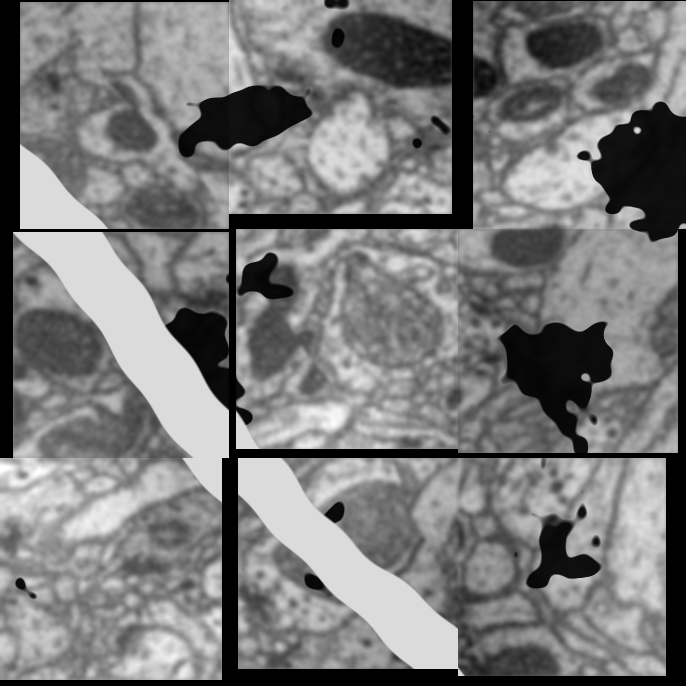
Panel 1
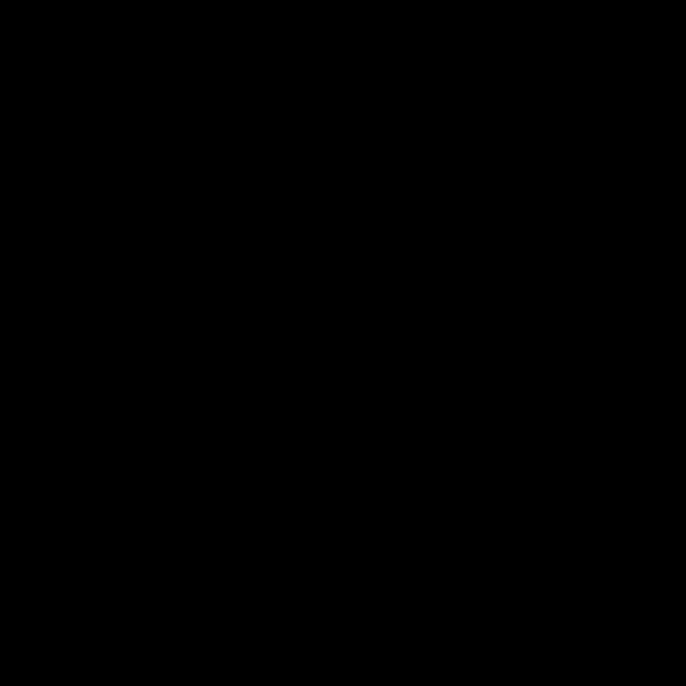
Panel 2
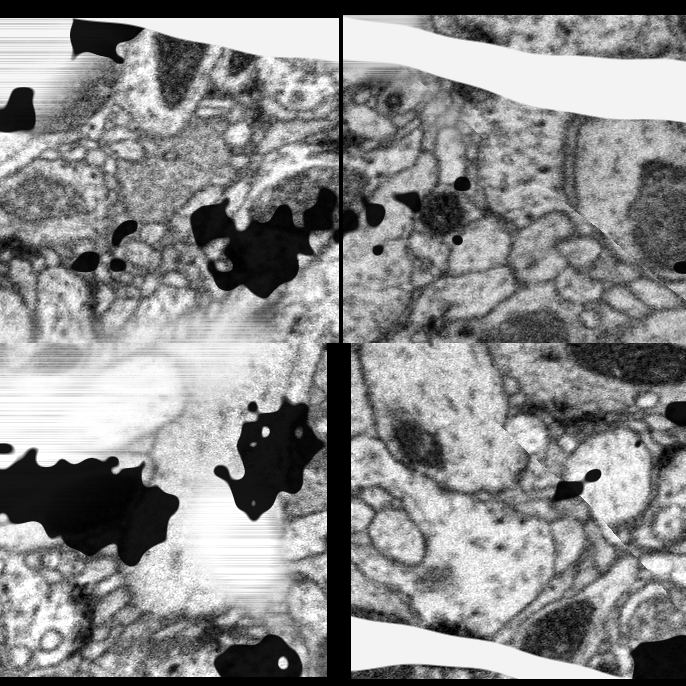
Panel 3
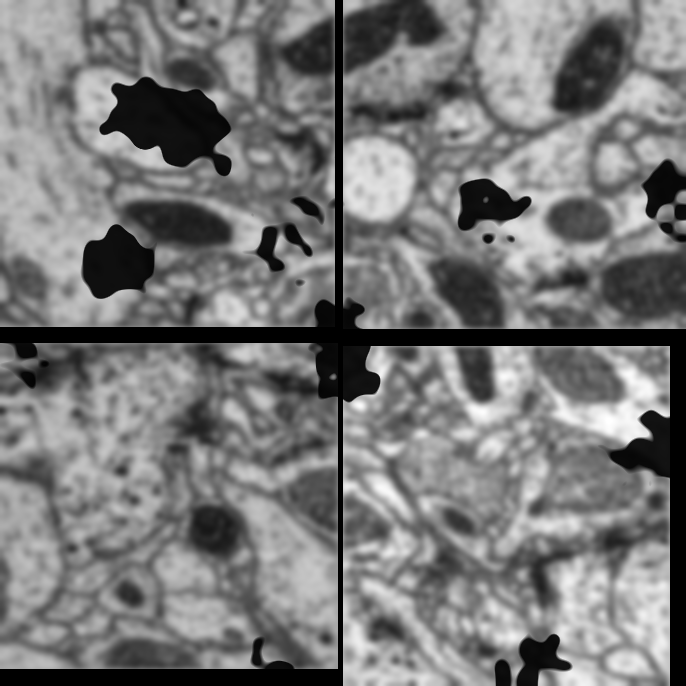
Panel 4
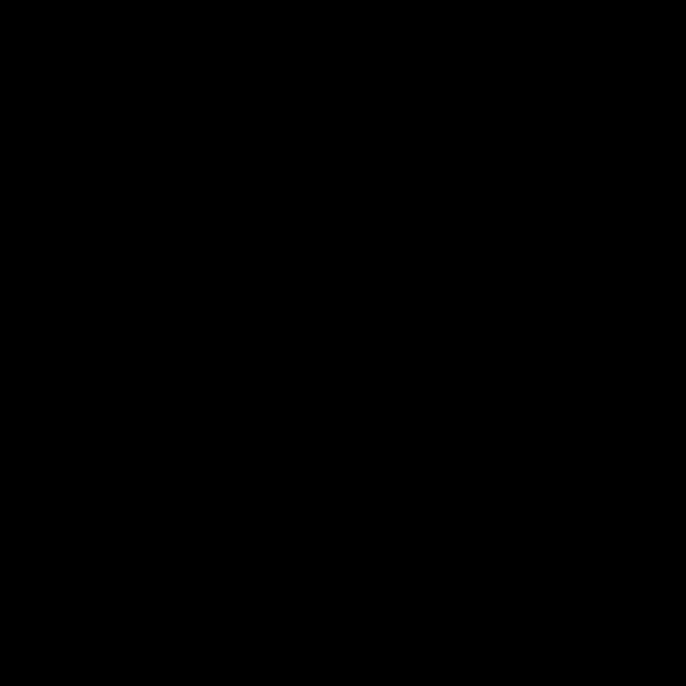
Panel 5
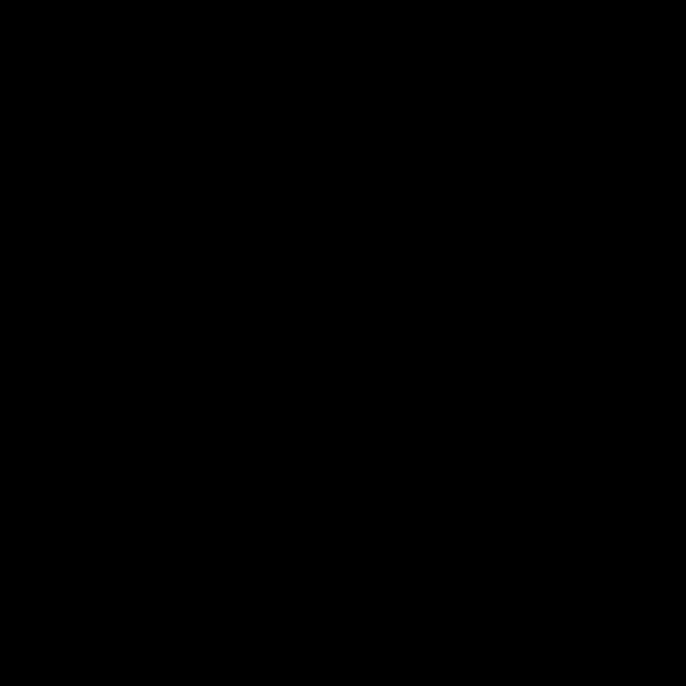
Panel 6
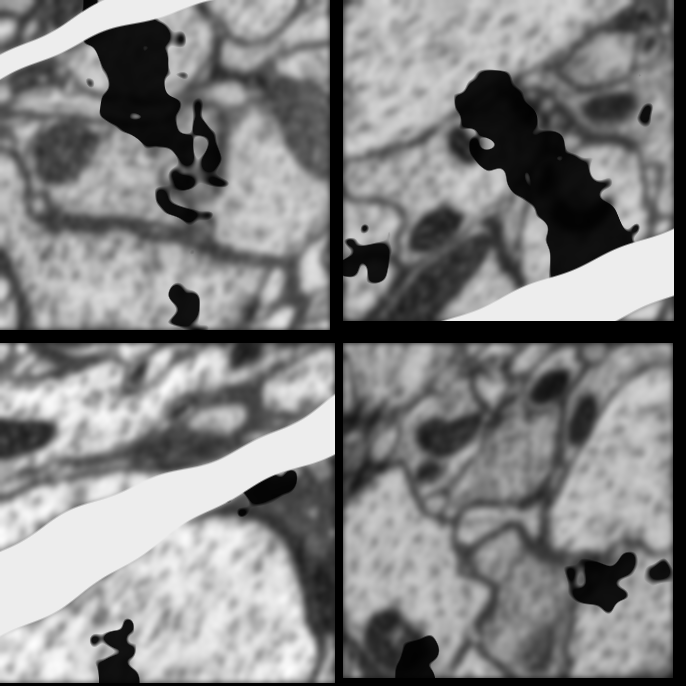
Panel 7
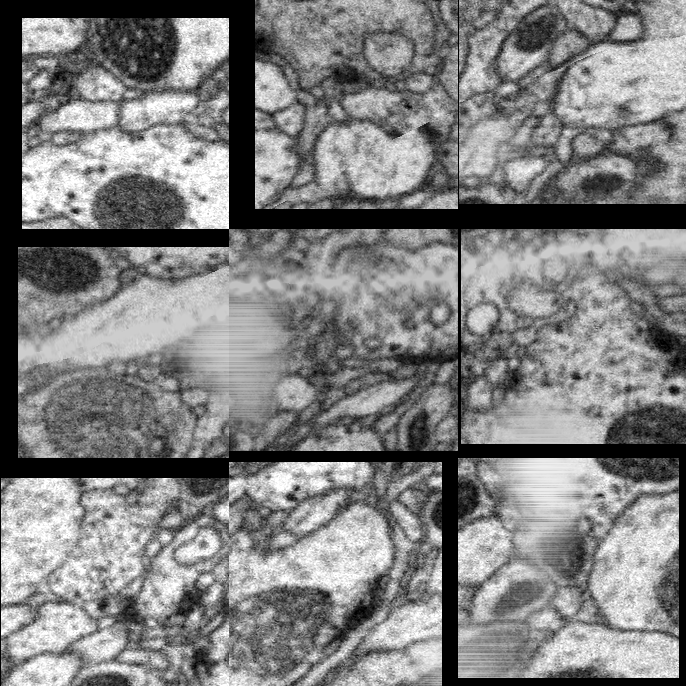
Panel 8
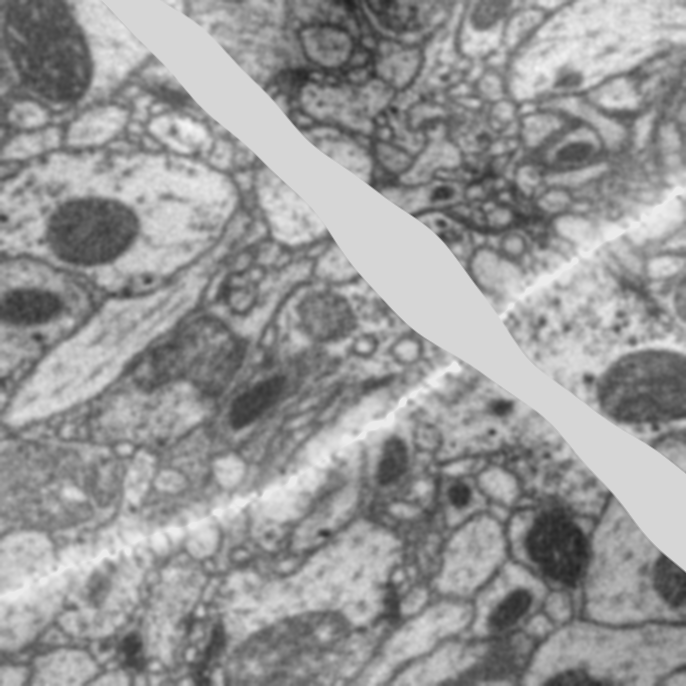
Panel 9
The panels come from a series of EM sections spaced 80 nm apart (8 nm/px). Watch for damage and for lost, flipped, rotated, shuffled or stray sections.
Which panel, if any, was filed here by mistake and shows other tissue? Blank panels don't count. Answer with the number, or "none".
7

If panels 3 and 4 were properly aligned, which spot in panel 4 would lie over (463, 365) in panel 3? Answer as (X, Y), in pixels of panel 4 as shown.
(506, 33)

